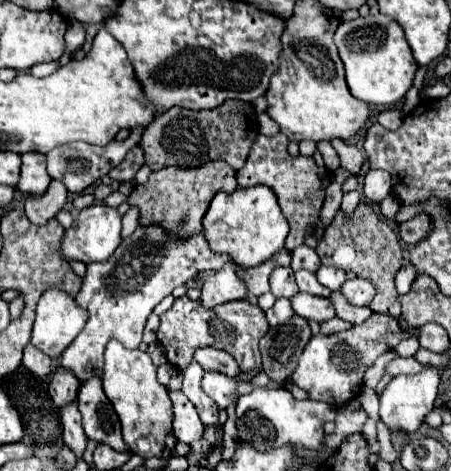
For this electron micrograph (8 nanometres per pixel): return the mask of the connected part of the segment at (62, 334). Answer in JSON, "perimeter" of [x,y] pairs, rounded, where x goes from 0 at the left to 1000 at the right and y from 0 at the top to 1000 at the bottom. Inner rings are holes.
{"perimeter":[[[115,609],[84,639],[67,728],[111,762],[129,762],[133,749],[186,699],[191,682],[191,660],[173,652],[155,626]]]}

